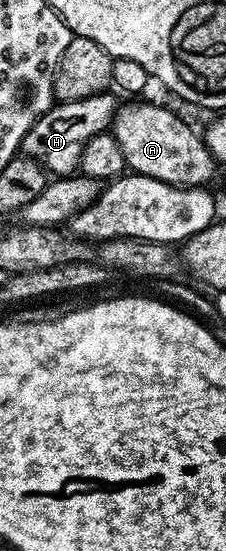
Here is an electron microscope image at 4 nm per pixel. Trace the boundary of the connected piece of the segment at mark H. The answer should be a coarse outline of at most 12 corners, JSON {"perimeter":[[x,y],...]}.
{"perimeter":[[116,96],[56,102],[21,148],[52,176],[79,171],[89,137],[114,124]]}

